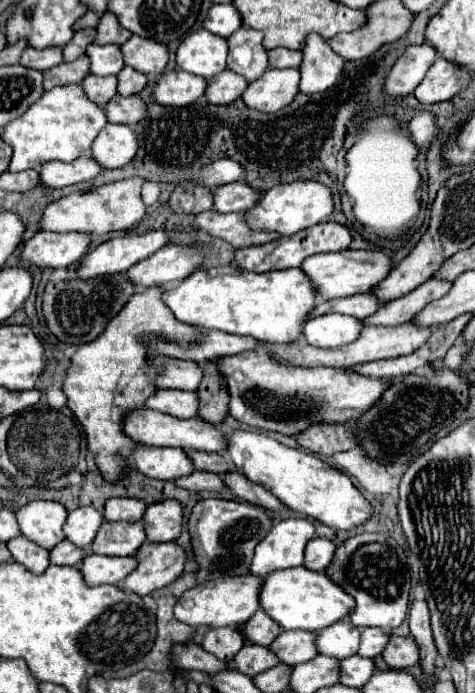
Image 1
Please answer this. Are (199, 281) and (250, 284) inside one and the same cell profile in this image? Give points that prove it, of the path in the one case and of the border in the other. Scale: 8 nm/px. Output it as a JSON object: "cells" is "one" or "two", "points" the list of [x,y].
{"cells":"one","points":[[225,290]]}

